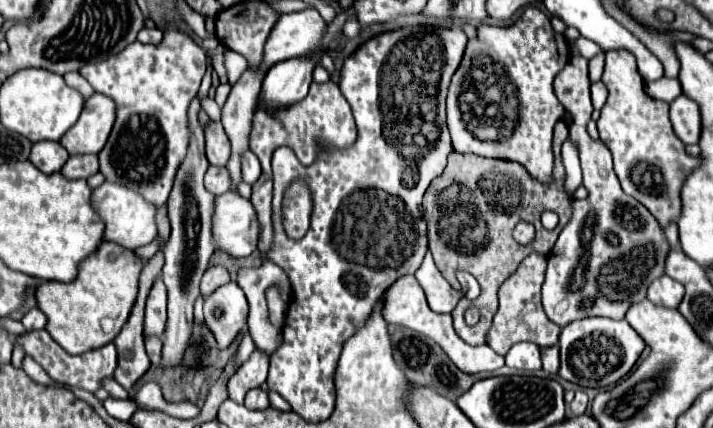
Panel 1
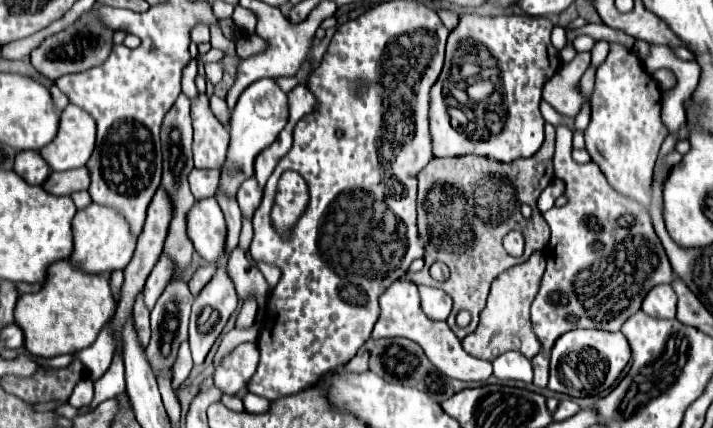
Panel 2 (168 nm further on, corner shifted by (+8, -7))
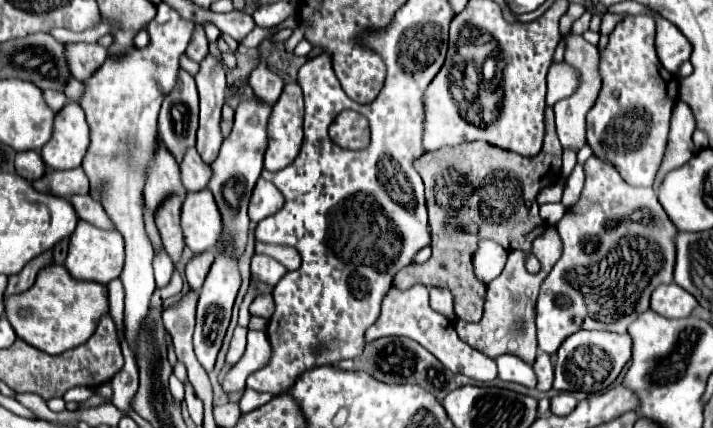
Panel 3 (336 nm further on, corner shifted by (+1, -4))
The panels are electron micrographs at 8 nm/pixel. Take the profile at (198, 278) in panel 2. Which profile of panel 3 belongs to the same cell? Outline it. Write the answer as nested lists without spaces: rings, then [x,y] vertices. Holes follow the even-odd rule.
[[[210,249],[210,251],[194,255],[186,263],[186,281],[188,281],[188,285],[192,289],[200,289],[202,287],[206,275],[208,275],[208,269],[210,269],[210,265],[214,261],[214,257],[216,257],[216,253],[214,253],[214,249]]]

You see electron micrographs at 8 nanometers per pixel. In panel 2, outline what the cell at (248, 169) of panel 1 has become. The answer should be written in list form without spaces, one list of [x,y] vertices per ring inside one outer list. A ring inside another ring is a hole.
[[[253,176],[239,186],[237,202],[239,202],[243,216],[249,216],[249,218],[253,216],[253,212],[257,210],[257,204],[261,202],[261,196],[263,196],[263,192],[257,188],[257,180]]]

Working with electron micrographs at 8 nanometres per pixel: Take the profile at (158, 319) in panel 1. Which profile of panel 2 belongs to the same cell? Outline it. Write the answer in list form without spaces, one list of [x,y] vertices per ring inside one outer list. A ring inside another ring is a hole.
[[[161,254],[161,260],[157,262],[157,266],[153,268],[153,272],[147,278],[147,284],[143,288],[143,300],[147,310],[153,310],[157,298],[161,296],[165,284],[169,282],[171,276],[171,268],[169,268],[169,260],[165,260],[165,254]]]

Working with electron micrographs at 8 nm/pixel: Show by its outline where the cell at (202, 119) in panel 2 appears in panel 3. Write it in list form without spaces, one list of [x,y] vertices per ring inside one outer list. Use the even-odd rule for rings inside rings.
[[[208,53],[200,61],[200,71],[196,73],[196,85],[200,93],[200,127],[196,149],[206,163],[212,163],[218,157],[218,149],[222,145],[220,133],[220,111],[224,105],[224,89],[226,77],[224,67],[216,55]]]

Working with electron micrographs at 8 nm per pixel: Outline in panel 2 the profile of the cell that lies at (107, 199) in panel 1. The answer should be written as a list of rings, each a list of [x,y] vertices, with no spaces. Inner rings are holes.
[[[91,202],[83,210],[77,210],[73,218],[73,240],[75,240],[75,248],[73,248],[75,254],[71,260],[79,264],[83,270],[93,274],[125,268],[137,246],[137,236],[131,232],[127,218],[117,208],[95,202]]]

